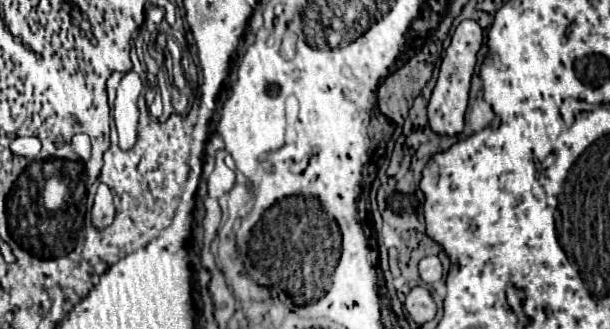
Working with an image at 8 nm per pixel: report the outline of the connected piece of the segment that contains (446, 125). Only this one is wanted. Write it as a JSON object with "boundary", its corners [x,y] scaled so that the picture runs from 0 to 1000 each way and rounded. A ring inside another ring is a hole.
{"boundary":[[[756,64],[743,100],[733,167],[723,185],[720,240],[710,271],[707,307],[703,307],[703,380],[720,410],[746,416],[759,398],[759,356],[762,356],[762,331],[766,331],[772,234],[775,234],[775,216],[782,198],[782,161],[789,149],[789,131],[792,131],[792,88],[779,64]]]}

